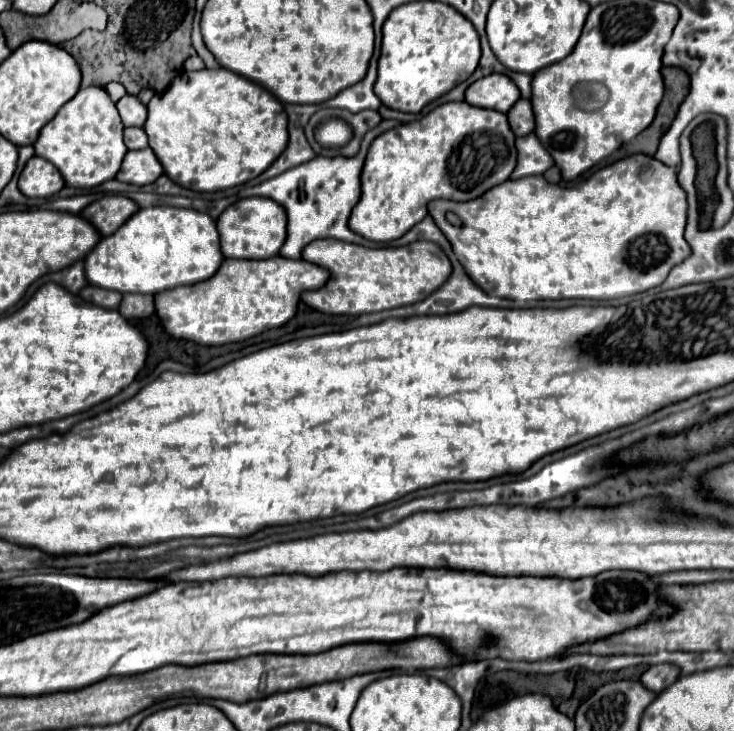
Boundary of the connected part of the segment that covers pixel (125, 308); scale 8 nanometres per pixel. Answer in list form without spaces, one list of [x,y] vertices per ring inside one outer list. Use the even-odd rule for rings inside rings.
[[[124,295],[120,309],[126,319],[146,319],[156,313],[154,295]]]

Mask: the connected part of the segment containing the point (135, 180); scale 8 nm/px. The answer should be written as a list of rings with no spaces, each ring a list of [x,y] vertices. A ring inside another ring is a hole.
[[[146,147],[140,151],[126,153],[116,179],[124,183],[132,183],[132,185],[148,185],[148,183],[154,183],[162,173],[164,169],[160,161],[156,159],[154,151]]]

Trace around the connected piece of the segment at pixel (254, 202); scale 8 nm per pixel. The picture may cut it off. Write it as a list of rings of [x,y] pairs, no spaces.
[[[246,197],[230,205],[218,217],[220,247],[224,257],[230,259],[266,259],[278,255],[286,239],[286,211],[282,205],[268,197]]]

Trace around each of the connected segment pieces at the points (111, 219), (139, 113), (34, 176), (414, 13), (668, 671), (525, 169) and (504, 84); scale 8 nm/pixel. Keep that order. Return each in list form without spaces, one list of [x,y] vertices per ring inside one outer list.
[[[108,195],[102,197],[98,201],[94,201],[92,205],[88,205],[80,215],[90,221],[102,237],[114,233],[122,223],[126,223],[126,219],[130,219],[130,215],[134,211],[138,211],[140,207],[122,195]]]
[[[124,95],[118,103],[118,113],[126,127],[142,127],[146,121],[146,107],[140,103],[136,95]]]
[[[34,155],[24,167],[18,187],[26,197],[52,197],[64,187],[64,179],[52,163]]]
[[[418,1],[396,7],[388,15],[382,35],[374,93],[396,111],[420,113],[424,105],[466,81],[480,61],[480,41],[474,25],[446,3]]]
[[[662,663],[662,665],[652,665],[652,667],[648,667],[648,669],[642,673],[640,681],[642,681],[642,685],[644,685],[646,689],[650,689],[650,691],[654,691],[654,693],[660,693],[660,691],[664,691],[666,687],[670,687],[678,677],[680,677],[680,669],[678,669],[676,665],[672,665],[672,663]]]
[[[534,133],[518,137],[516,139],[518,147],[518,165],[514,169],[514,175],[510,179],[520,179],[528,175],[542,175],[546,169],[554,165],[554,159],[550,153],[542,147],[538,137]]]
[[[490,73],[474,81],[466,89],[466,101],[474,107],[496,109],[508,113],[508,109],[520,99],[520,91],[514,81],[502,73]]]

